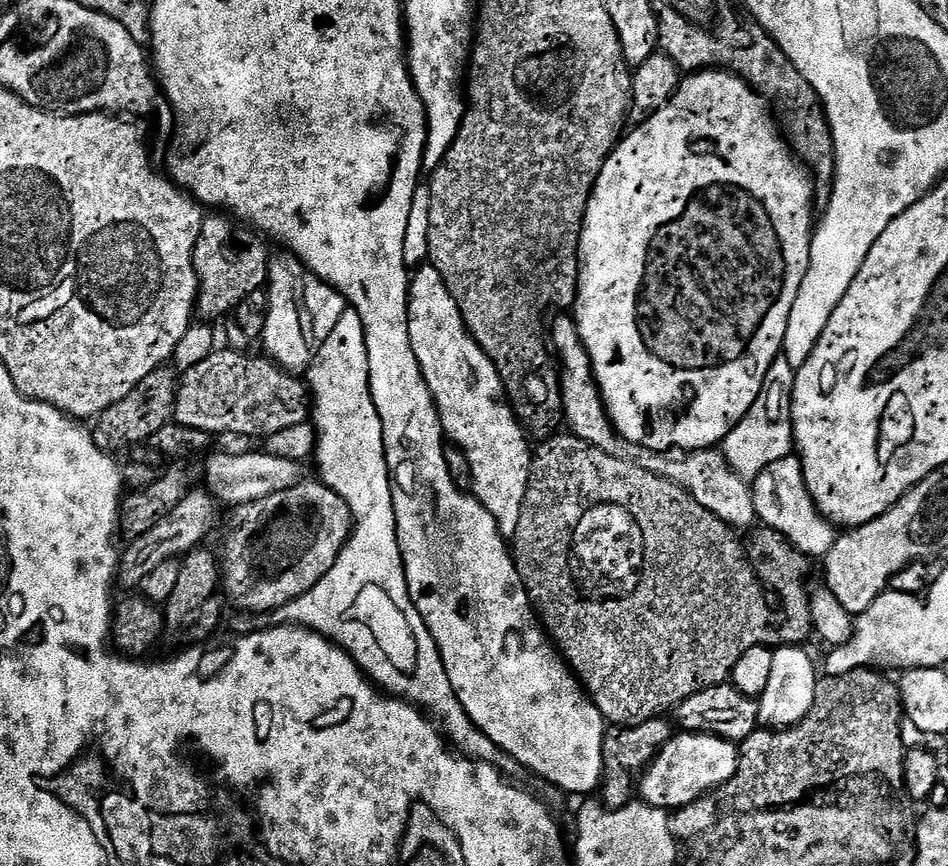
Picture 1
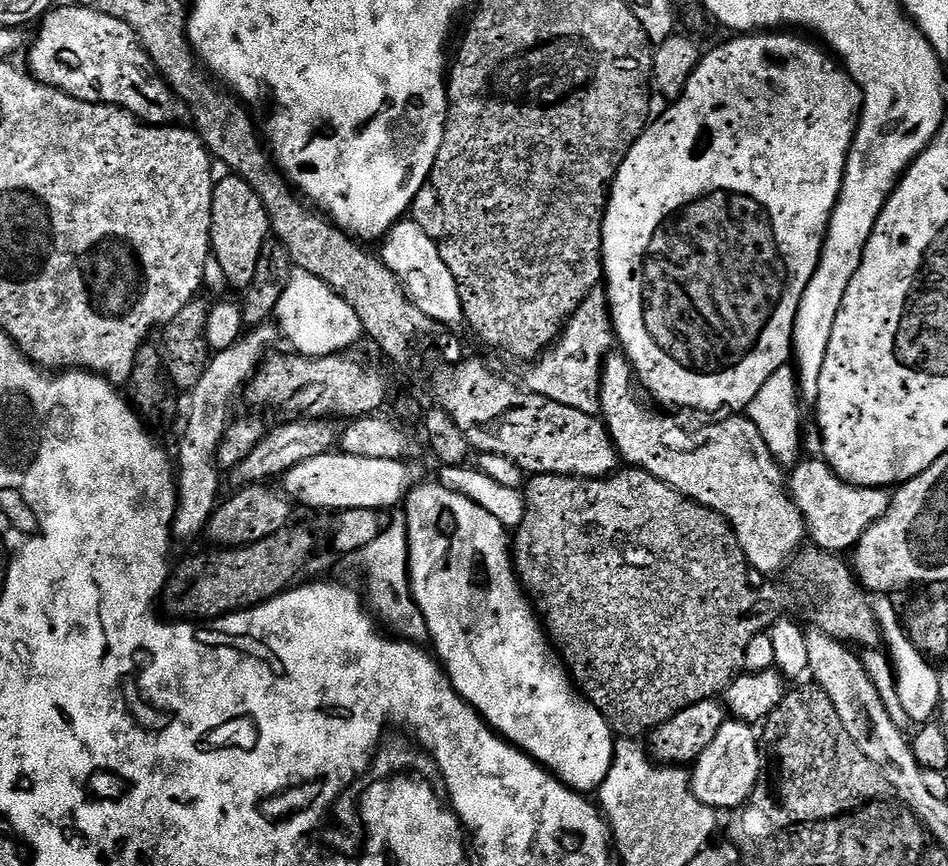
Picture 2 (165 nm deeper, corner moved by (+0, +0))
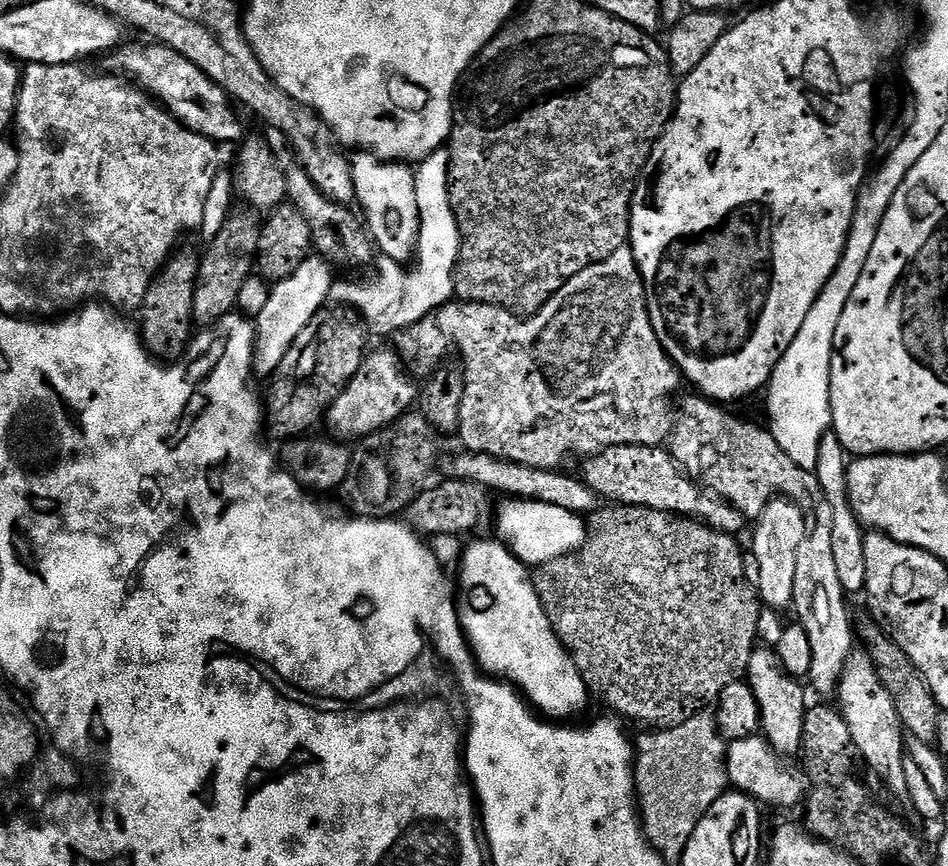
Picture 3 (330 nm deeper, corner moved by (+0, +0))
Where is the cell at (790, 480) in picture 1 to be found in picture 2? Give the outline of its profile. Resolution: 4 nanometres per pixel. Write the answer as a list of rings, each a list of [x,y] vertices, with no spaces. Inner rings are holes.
[[[823,458],[801,459],[791,469],[790,491],[798,510],[804,515],[804,527],[811,543],[837,554],[855,549],[862,534],[866,534],[870,525],[878,522],[882,514],[886,514],[890,501],[889,493],[885,489],[857,488],[854,484],[847,484],[837,472],[832,471],[827,460]]]

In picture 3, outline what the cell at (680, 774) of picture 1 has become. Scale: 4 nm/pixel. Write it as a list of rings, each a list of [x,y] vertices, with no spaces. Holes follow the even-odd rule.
[[[763,735],[734,740],[728,744],[728,783],[735,791],[744,792],[761,805],[781,804],[784,808],[792,808],[795,804],[803,805],[810,792],[810,781],[799,767],[784,768],[785,761],[769,746]]]

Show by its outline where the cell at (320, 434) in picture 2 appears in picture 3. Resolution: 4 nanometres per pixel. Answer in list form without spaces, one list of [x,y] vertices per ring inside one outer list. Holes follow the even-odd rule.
[[[395,351],[372,352],[365,355],[358,374],[345,386],[344,392],[328,408],[326,429],[329,437],[341,442],[359,442],[364,437],[374,434],[400,420],[413,411],[418,400],[418,384],[403,360]]]

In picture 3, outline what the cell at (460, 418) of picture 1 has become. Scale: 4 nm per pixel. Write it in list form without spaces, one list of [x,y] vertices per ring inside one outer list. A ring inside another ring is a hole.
[[[363,150],[357,151],[351,157],[350,163],[352,165],[352,181],[356,191],[355,203],[360,204],[361,209],[359,208],[359,211],[366,221],[367,233],[374,241],[375,247],[379,251],[381,248],[384,251],[383,255],[389,260],[411,261],[420,237],[420,195],[416,189],[417,173],[413,169],[411,172],[408,169],[411,167],[407,163],[380,160]]]

